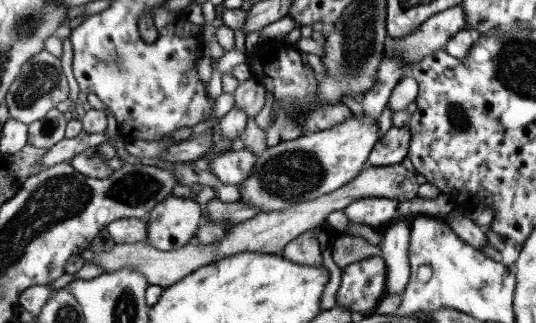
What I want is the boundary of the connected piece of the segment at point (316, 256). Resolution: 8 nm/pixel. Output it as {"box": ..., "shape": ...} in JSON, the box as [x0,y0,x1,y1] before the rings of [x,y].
{"box":[277,231,323,267],"shape":[[[305,231],[295,239],[287,242],[287,245],[277,253],[279,257],[285,258],[297,264],[309,264],[313,267],[323,266],[322,255],[318,240],[311,231]]]}

